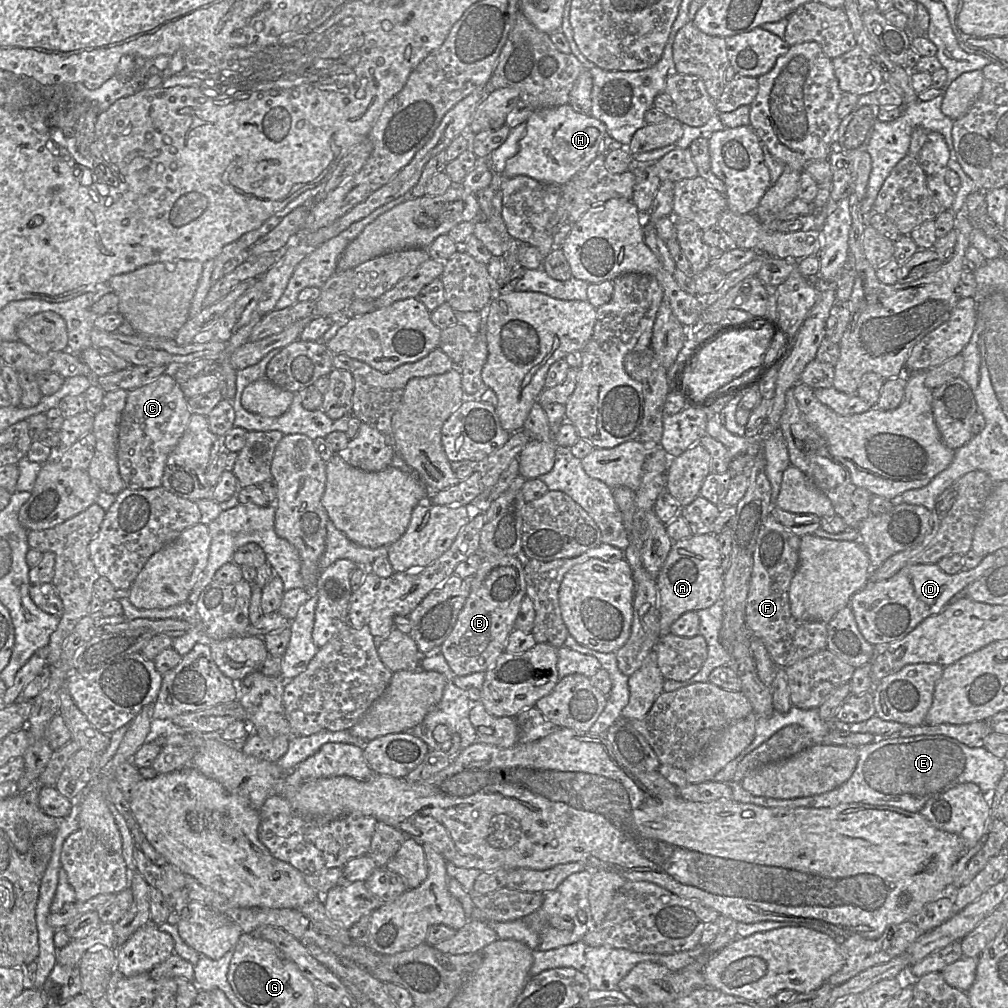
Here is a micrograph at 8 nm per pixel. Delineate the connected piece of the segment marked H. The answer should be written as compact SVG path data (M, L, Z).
M570 104L535 109L526 121L526 132L517 154L506 162L505 177L529 176L542 183L563 185L603 153L606 125L591 114L576 112Z

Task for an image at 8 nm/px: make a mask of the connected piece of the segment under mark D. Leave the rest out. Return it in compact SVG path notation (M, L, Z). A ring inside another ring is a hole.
M990 553L982 557L975 568L962 569L955 574L945 573L938 567L937 563L908 565L887 580L868 582L851 597L849 607L854 614L860 633L867 642L873 646L890 645L903 639L925 618L940 613L958 592L983 575L996 561L996 554Z

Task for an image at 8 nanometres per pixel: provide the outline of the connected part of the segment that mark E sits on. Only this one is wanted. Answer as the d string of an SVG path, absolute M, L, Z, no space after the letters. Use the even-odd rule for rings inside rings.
M917 735L917 736L910 736L910 737L887 737L887 738L878 738L872 743L868 743L862 746L857 747L857 753L858 753L858 762L857 766L855 768L855 771L853 772L852 776L842 785L839 787L822 793L818 795L813 795L813 796L808 796L808 797L800 797L800 798L793 798L793 799L777 799L777 798L771 798L771 797L764 797L764 796L755 796L745 790L742 786L741 783L739 782L733 782L730 783L730 787L733 790L733 799L737 802L741 803L752 803L755 805L763 806L763 807L768 807L768 808L776 808L776 807L781 807L781 808L798 808L798 807L807 807L807 808L824 808L824 807L835 807L840 804L844 803L853 803L853 802L865 802L869 804L878 804L878 805L890 805L890 806L895 806L910 812L919 812L920 809L924 806L924 804L931 798L947 791L948 789L962 783L966 782L971 782L976 784L981 791L983 792L983 796L985 801L988 803L989 806L991 806L992 799L994 798L995 795L995 789L1001 780L1002 776L1006 772L1007 768L1005 766L1005 762L1002 758L998 758L994 756L992 753L990 753L988 750L986 750L983 747L969 747L958 740L945 736L945 735Z

